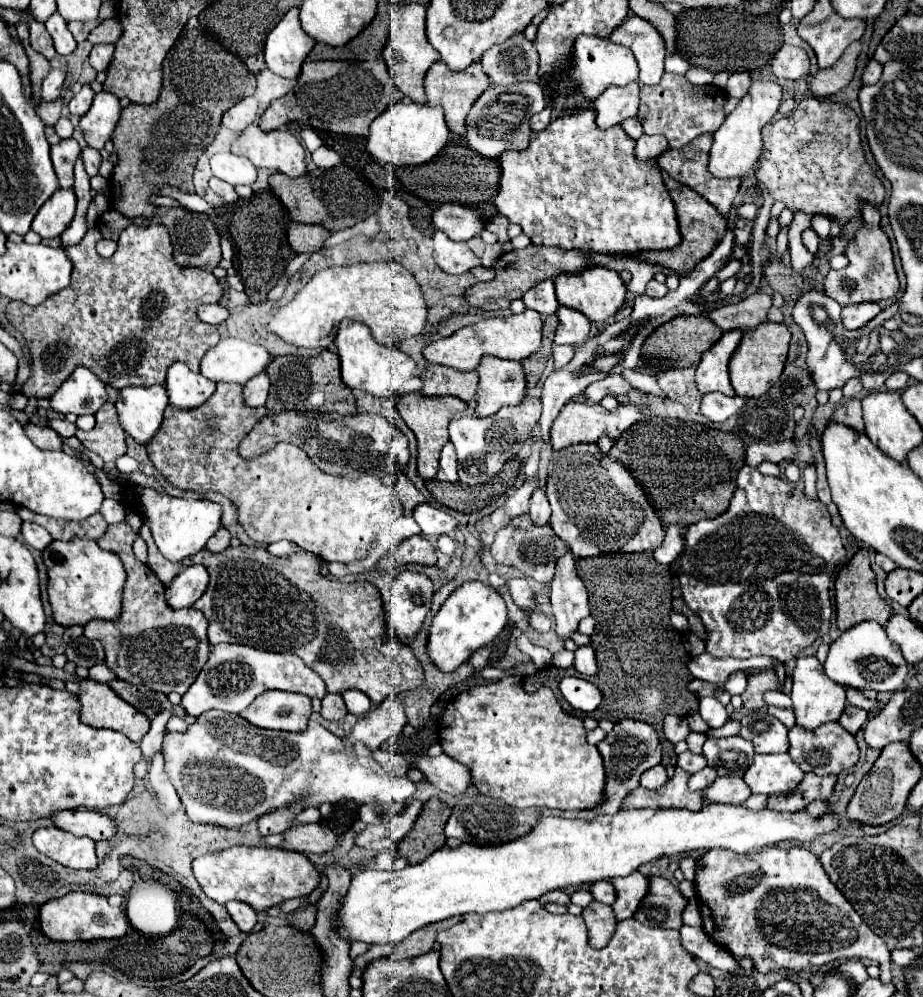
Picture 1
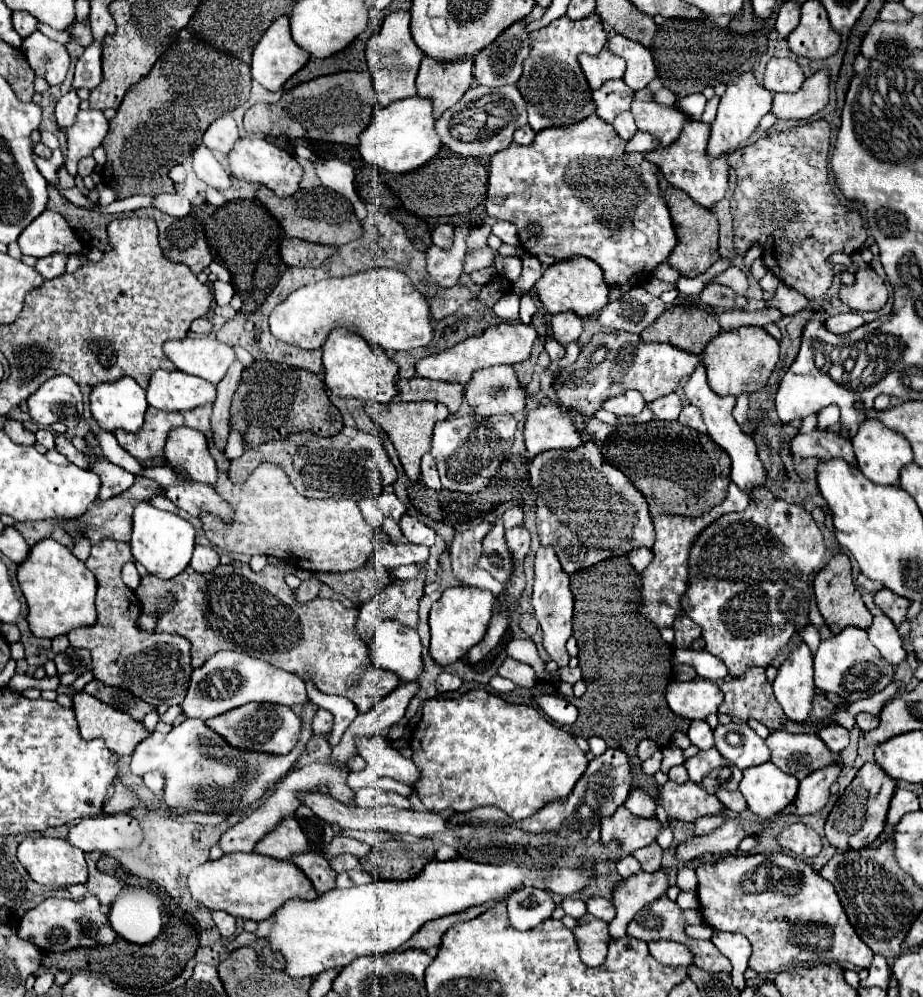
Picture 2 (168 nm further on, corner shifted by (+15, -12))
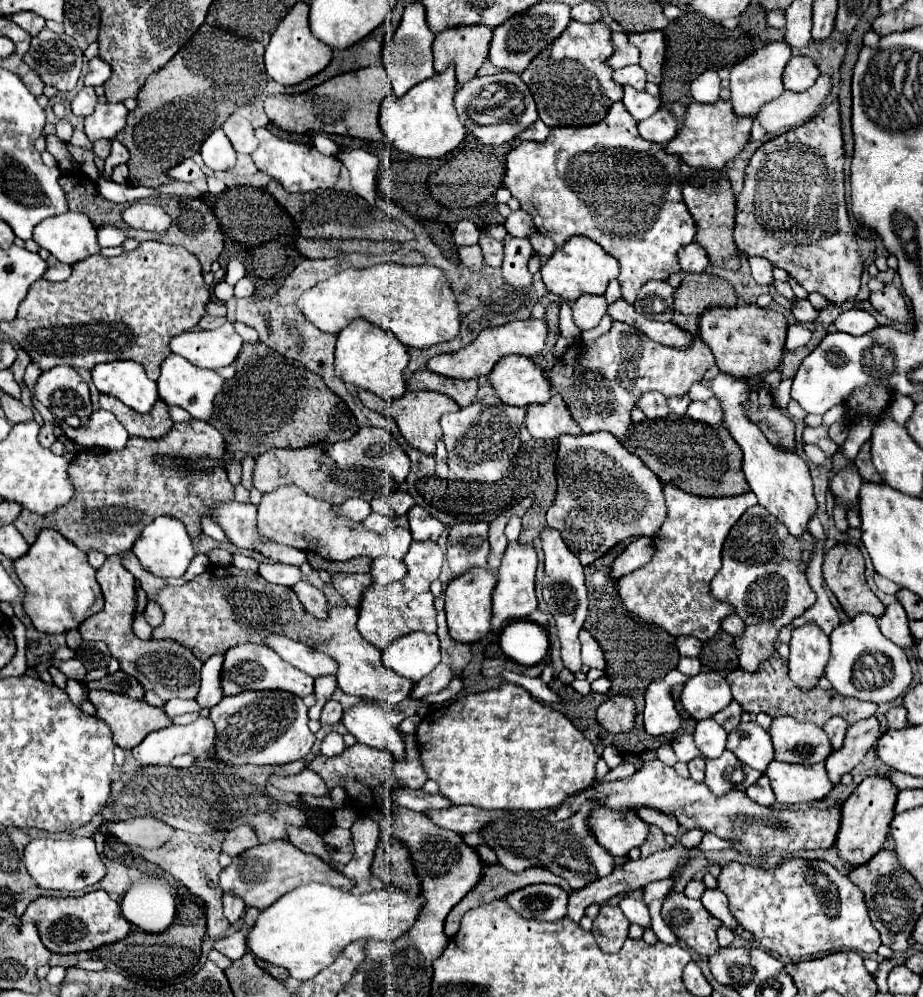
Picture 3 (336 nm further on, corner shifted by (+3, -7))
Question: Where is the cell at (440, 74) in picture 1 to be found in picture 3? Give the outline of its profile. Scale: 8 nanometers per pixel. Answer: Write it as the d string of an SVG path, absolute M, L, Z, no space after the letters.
M483 24L451 28L443 34L437 34L433 42L435 74L445 72L445 68L453 64L457 72L457 88L463 88L465 82L477 76L477 70L487 60L489 42L491 28Z

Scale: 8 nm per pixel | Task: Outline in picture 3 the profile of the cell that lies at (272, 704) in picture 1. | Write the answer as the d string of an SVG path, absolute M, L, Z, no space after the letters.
M281 690L225 696L211 708L209 718L217 730L217 758L235 766L289 764L305 758L315 744L315 734L307 726L307 706L295 694Z

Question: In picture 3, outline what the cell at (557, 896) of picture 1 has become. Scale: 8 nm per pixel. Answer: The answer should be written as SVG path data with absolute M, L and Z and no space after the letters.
M531 884L509 894L505 900L525 918L553 922L567 914L567 896L569 894L559 886Z

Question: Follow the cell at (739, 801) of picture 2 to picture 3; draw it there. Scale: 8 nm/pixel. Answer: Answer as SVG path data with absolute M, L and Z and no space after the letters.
M761 776L753 786L749 786L749 788L745 790L745 794L747 794L753 802L757 802L757 804L761 804L761 806L771 806L771 804L775 802L775 796L773 796L773 790L771 790L771 786L769 786L769 778L767 778L767 776Z

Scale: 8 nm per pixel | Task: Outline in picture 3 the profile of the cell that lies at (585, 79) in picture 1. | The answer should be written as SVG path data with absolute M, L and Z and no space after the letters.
M613 32L613 46L615 46L615 52L605 62L607 66L617 70L617 68L623 68L623 66L639 64L639 52L637 52L637 48L633 44L629 44L625 32Z

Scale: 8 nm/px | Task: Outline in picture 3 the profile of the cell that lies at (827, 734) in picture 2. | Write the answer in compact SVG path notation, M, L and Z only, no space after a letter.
M831 718L829 724L823 726L823 730L827 732L827 736L829 736L829 740L831 740L833 750L839 750L839 748L841 748L841 744L843 744L843 740L845 740L847 728L849 728L849 724L847 724L845 720L841 720L841 718Z

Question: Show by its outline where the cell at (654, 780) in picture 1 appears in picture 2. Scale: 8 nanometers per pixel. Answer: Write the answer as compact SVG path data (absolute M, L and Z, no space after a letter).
M635 789L631 795L629 795L629 799L625 801L625 807L635 815L635 817L643 817L643 819L657 819L657 805L655 805L655 801L647 795L647 793L643 793L643 791L639 791L639 789Z

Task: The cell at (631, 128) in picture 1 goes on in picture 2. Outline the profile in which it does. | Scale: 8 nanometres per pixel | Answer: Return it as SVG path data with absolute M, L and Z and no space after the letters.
M625 111L625 113L617 115L615 121L613 121L613 127L615 127L617 135L619 135L621 139L625 139L625 141L629 141L629 139L633 137L633 133L637 131L637 127L635 127L635 119L633 119L631 111Z

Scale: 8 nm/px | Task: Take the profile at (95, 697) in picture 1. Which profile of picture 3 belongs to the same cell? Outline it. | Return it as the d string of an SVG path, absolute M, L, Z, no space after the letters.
M89 690L87 698L93 702L93 706L97 710L95 716L111 728L113 742L123 750L131 750L131 748L139 746L147 734L161 730L161 728L171 724L171 718L161 708L155 708L147 702L133 700L133 698L123 696L123 694L113 694L113 692L107 692L107 690Z

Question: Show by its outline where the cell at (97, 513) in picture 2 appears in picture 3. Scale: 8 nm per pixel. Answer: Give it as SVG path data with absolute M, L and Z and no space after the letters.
M191 420L191 424L175 424L173 432L159 440L129 438L127 448L119 452L105 448L83 450L73 458L69 466L69 478L77 488L73 500L45 516L23 510L13 524L29 544L35 542L37 534L43 528L53 528L83 552L95 548L105 556L131 550L133 542L145 528L145 520L149 524L155 516L163 514L179 518L185 524L187 532L195 538L201 532L199 518L203 514L209 514L209 506L213 502L233 500L233 484L227 480L227 474L221 466L213 468L213 472L197 472L185 470L181 466L161 466L157 464L157 456L199 462L203 456L221 460L223 452L225 442L221 440L217 428L213 428L209 422L199 420Z

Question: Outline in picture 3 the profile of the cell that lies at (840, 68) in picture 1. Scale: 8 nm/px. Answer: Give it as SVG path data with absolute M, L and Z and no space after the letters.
M821 74L817 82L805 92L789 92L785 90L777 100L765 104L757 116L763 128L769 134L787 132L795 126L811 120L819 106L823 106L825 98L831 92L831 76Z

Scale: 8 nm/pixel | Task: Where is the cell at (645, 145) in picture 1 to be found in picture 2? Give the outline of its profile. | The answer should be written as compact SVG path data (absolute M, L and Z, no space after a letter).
M637 131L631 139L629 139L629 143L627 143L627 153L631 153L631 151L641 151L641 153L647 153L647 151L653 151L653 149L657 149L659 147L659 141L657 141L657 137L653 137L651 133L643 133L643 131Z

